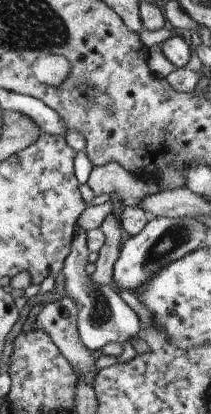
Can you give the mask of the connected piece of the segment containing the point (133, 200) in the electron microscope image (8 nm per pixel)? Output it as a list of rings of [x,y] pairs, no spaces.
[[[113,161],[92,167],[86,184],[94,196],[113,193],[124,206],[139,205],[143,195],[159,190],[154,180],[137,181],[135,177],[131,177],[128,171]]]

